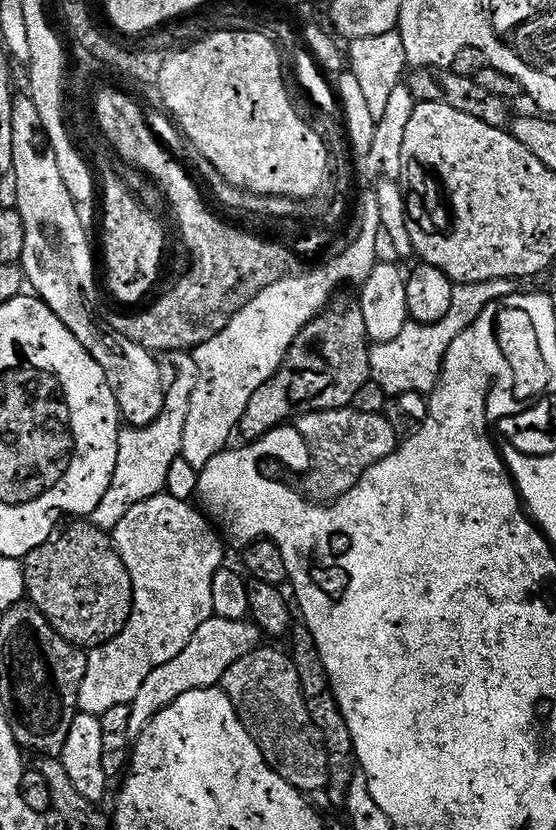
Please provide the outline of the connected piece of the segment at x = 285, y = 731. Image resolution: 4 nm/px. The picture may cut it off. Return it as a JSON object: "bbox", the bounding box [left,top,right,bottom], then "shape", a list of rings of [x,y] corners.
{"bbox":[219,646,328,794],"shape":[[[267,646],[254,649],[226,670],[219,687],[224,689],[242,726],[258,742],[258,750],[262,750],[266,762],[279,776],[305,794],[323,793],[327,789],[328,751],[318,726],[310,718],[310,710],[306,710],[302,682],[298,682],[298,670],[287,651],[275,652]]]}

